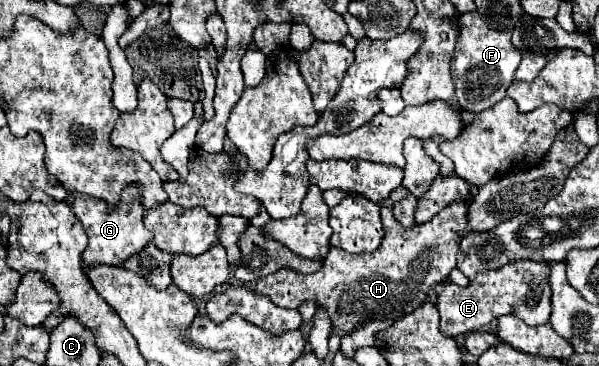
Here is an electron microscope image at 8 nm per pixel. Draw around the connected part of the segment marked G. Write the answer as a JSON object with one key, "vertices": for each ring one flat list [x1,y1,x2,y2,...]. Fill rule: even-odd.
{"vertices":[[76,196,76,200,72,200,72,210,88,236,88,246,82,254,82,260,88,266,94,264,120,266,132,254,140,252,140,248,144,248,148,240,152,240,152,234,144,228,142,222,144,210,136,208,136,204,124,204,124,208,108,208,106,204,100,204,100,200,92,200,90,196]]}

